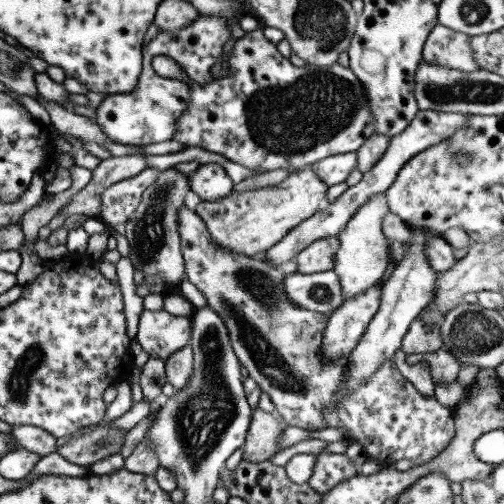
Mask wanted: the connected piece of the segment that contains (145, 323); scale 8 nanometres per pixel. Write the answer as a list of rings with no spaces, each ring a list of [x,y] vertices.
[[[144,309],[140,315],[135,341],[151,358],[167,361],[173,352],[189,344],[192,334],[191,317]]]

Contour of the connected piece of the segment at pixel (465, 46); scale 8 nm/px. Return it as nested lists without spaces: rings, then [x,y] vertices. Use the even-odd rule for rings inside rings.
[[[436,23],[423,48],[422,59],[430,65],[440,65],[462,72],[482,70],[472,56],[471,37]]]

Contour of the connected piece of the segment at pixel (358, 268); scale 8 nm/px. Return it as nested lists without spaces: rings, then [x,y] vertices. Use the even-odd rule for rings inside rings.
[[[374,194],[370,200],[357,208],[342,232],[337,234],[339,249],[335,254],[333,271],[339,276],[343,303],[361,292],[366,292],[369,288],[380,285],[382,276],[393,263],[389,254],[389,240],[382,230],[382,221],[389,211],[386,194]]]

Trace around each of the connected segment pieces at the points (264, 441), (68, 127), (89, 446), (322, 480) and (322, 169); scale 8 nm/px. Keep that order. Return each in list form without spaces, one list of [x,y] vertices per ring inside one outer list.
[[[259,407],[253,409],[244,448],[242,448],[243,459],[259,463],[272,458],[281,450],[278,441],[287,426],[287,422],[279,413],[268,413]]]
[[[38,94],[36,100],[50,114],[51,125],[54,125],[59,134],[68,134],[68,136],[74,136],[79,140],[96,142],[100,145],[107,140],[111,140],[92,119],[78,115],[75,111],[68,112],[55,102],[42,99],[40,94]]]
[[[98,427],[70,439],[56,451],[68,462],[90,468],[97,460],[105,460],[115,452],[120,453],[127,432],[120,428]]]
[[[322,451],[314,459],[314,470],[307,482],[316,492],[325,493],[343,480],[356,476],[356,466],[344,454]]]
[[[353,152],[328,156],[310,166],[328,187],[345,182],[354,168],[357,168],[357,154]]]

